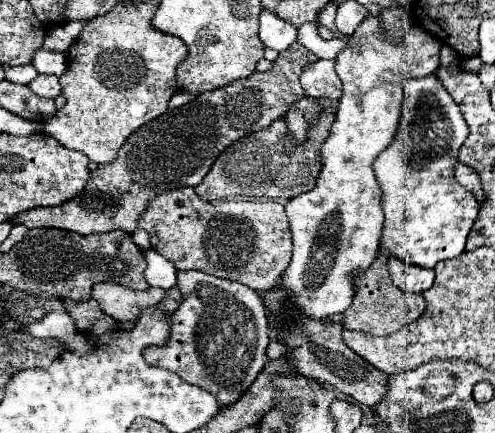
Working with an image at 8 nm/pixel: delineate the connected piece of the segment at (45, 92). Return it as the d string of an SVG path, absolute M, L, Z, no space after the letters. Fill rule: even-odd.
M39 74L31 84L29 88L37 94L37 96L43 96L43 98L57 98L61 94L61 84L59 84L59 78L57 76L45 76L45 74Z

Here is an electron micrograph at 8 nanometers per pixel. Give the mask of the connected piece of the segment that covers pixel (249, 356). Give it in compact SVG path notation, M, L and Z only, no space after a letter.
M197 270L177 272L177 288L183 294L183 300L171 320L173 322L171 338L159 350L147 348L143 354L145 360L151 366L169 368L171 372L179 374L183 380L189 380L189 384L209 390L211 394L219 398L223 406L237 402L267 364L265 348L269 344L269 320L267 320L265 306L263 306L263 298L255 290L239 282L221 280L217 276L197 272Z

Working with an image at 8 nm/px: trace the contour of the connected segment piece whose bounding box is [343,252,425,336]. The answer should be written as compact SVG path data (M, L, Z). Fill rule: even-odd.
M383 252L375 258L375 262L367 272L357 276L355 286L357 286L357 294L351 306L343 312L345 314L343 326L347 326L349 330L363 330L371 336L387 336L415 322L425 310L425 300L421 294L403 292L401 288L393 286L393 280L389 278L389 270L387 270L387 254Z

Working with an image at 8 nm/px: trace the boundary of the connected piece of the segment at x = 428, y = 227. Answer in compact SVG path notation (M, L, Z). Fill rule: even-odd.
M435 74L405 80L405 104L397 136L391 146L385 148L373 162L377 182L383 190L385 212L379 242L387 254L397 256L411 266L435 268L437 262L457 258L461 252L465 252L465 240L479 214L479 202L473 192L469 192L453 178L453 168L457 164L457 152L467 136L469 126L459 112L459 106L453 102L451 94L445 90L445 86L441 86L441 80Z

